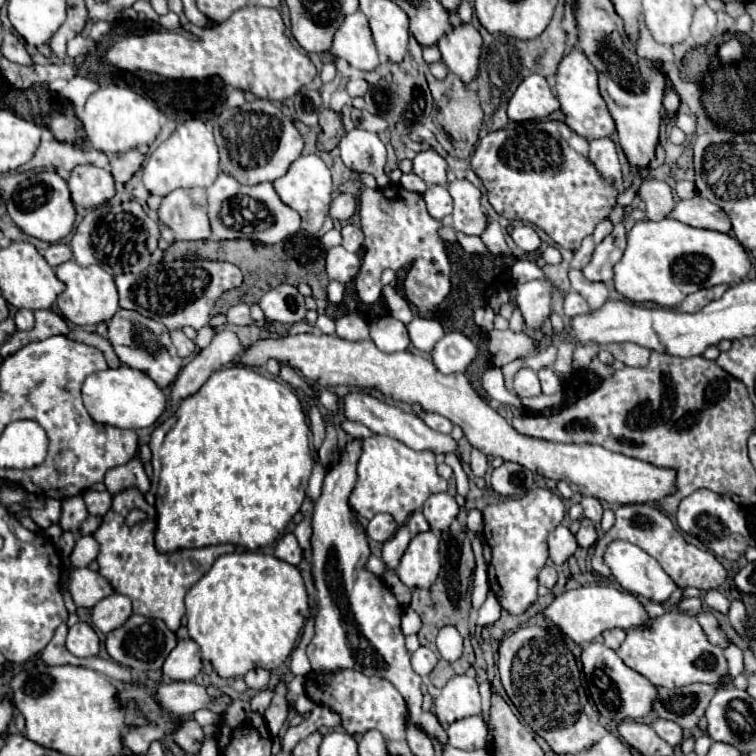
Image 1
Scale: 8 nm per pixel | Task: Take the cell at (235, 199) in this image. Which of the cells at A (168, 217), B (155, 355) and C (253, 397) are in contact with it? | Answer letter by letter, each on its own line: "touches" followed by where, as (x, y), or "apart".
A: touches (207, 212)
B: apart
C: apart

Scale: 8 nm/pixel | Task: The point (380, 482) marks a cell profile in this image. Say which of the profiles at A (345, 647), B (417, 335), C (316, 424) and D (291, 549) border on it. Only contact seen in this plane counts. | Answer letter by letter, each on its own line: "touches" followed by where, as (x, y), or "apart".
A: touches (355, 482)
B: apart
C: apart
D: apart

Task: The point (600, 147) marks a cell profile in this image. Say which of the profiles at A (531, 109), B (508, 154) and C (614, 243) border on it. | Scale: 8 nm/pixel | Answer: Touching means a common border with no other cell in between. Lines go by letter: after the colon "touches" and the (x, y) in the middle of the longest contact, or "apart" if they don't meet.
A: apart
B: touches (599, 170)
C: apart

